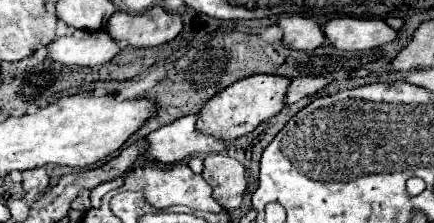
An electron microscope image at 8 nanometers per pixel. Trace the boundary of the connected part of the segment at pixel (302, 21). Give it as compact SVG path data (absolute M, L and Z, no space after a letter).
M284 16L278 26L284 30L284 46L292 50L314 50L326 42L324 30L312 20L304 16Z

